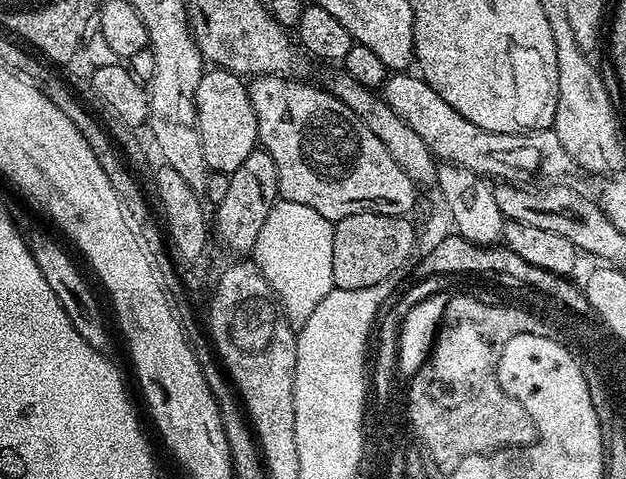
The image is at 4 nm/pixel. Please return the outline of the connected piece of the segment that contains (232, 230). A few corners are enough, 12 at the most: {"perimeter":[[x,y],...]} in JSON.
{"perimeter":[[271,154],[228,173],[211,228],[233,254],[252,253],[279,199]]}

